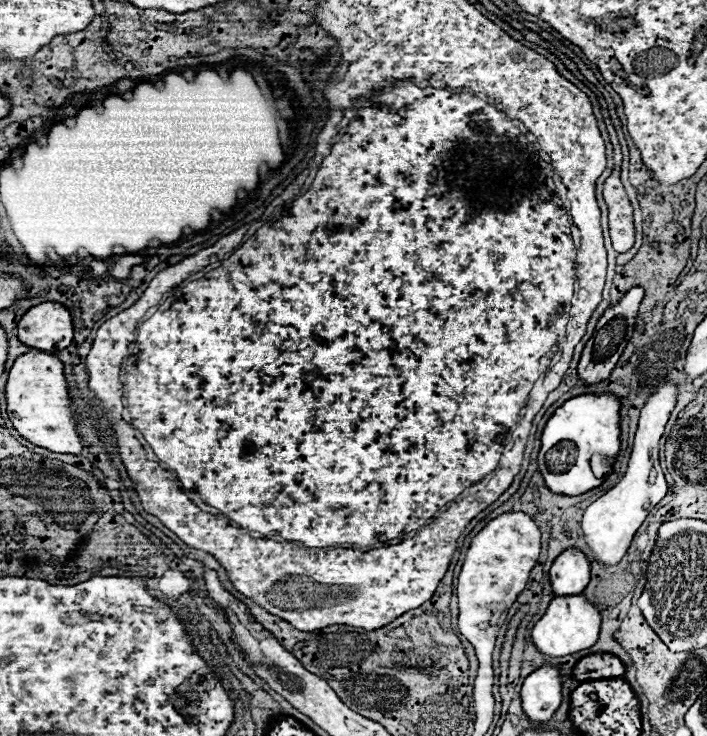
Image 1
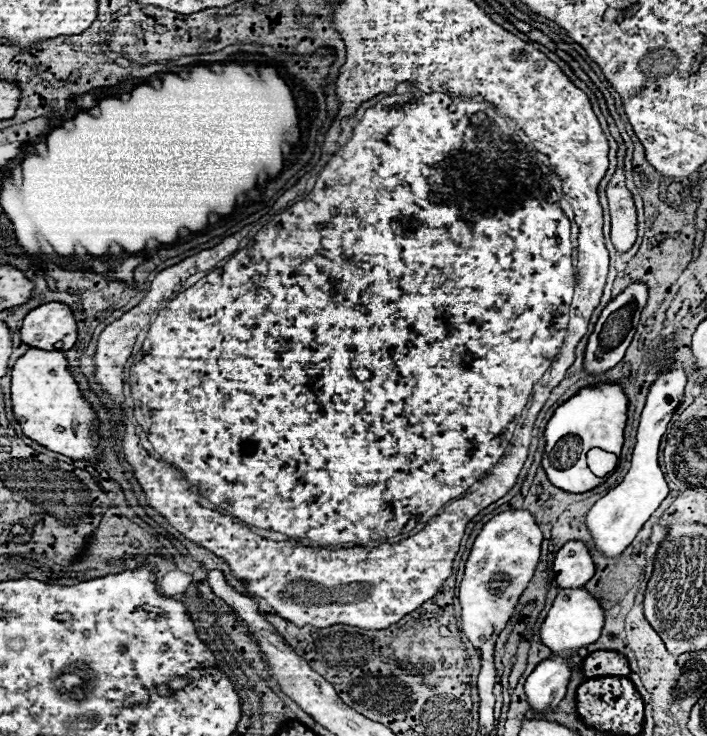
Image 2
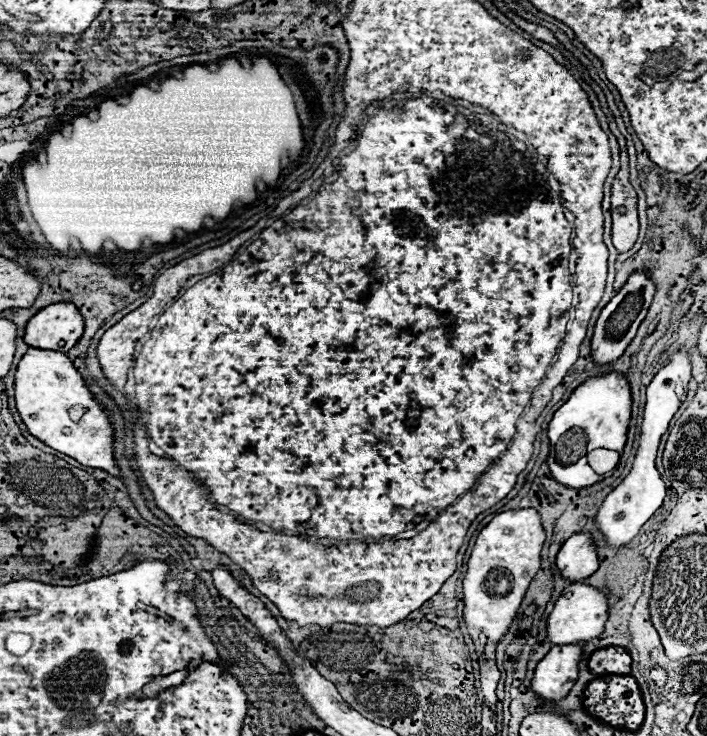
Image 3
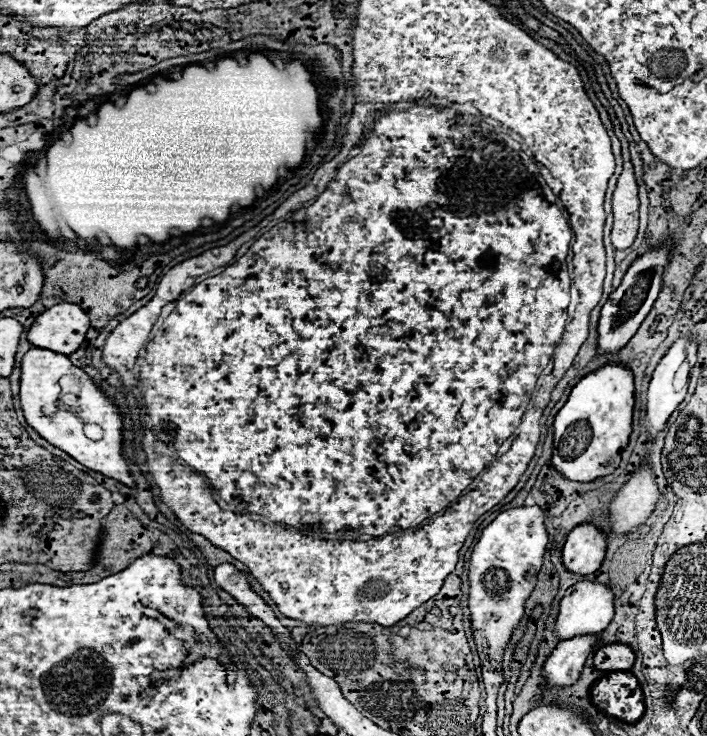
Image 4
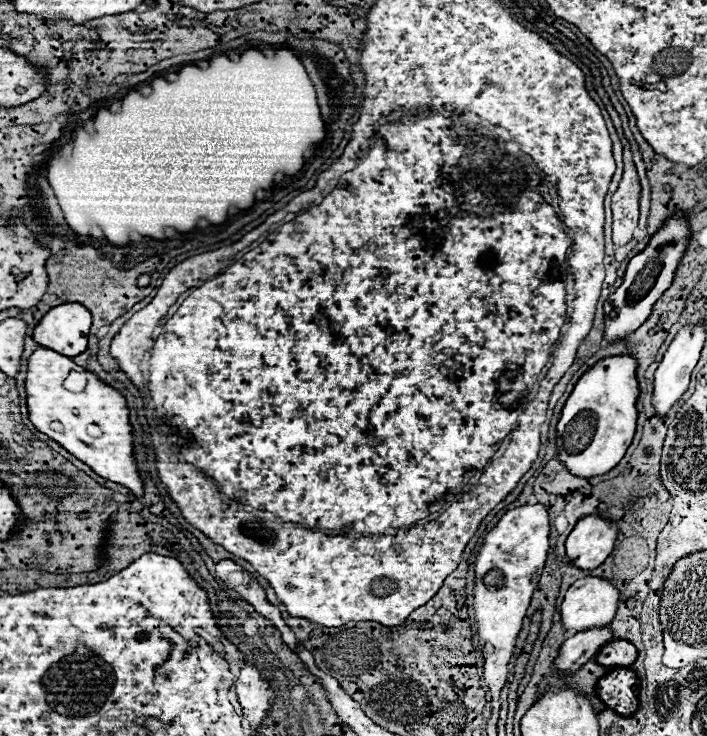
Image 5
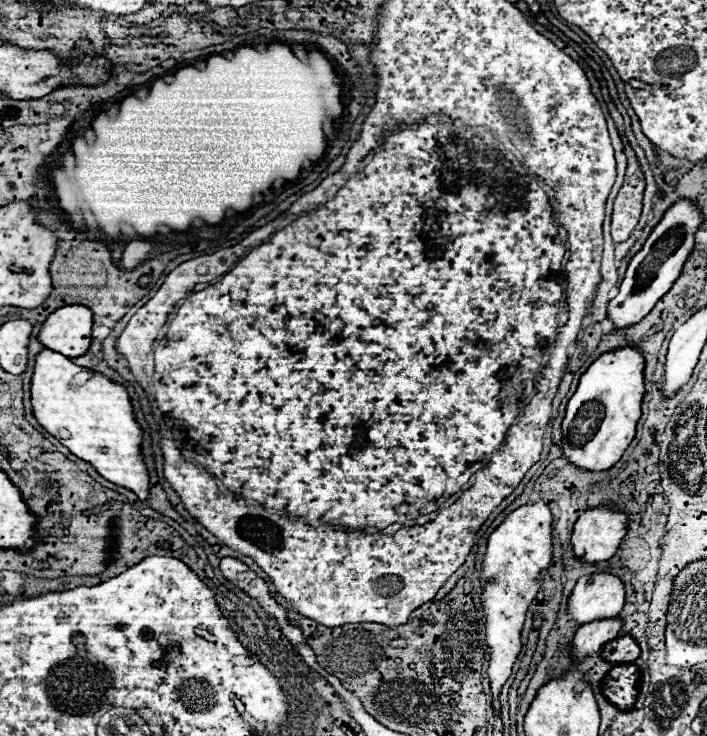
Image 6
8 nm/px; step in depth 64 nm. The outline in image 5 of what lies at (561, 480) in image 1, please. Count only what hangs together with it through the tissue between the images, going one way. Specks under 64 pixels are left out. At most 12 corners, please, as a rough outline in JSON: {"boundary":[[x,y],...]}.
{"boundary":[[632,356],[582,374],[556,426],[556,458],[610,472],[636,430]]}

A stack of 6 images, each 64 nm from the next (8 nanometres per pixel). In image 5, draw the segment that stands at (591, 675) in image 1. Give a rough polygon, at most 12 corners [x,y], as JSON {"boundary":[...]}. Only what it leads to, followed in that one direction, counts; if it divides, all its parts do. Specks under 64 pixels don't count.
{"boundary":[[608,642],[596,662],[606,668],[628,668],[638,650],[630,642]]}

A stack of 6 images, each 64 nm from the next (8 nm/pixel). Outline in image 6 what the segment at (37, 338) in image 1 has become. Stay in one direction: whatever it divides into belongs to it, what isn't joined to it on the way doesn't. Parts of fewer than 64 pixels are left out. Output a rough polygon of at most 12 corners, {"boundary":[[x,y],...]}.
{"boundary":[[68,304],[44,320],[38,340],[68,358],[84,356],[92,312]]}

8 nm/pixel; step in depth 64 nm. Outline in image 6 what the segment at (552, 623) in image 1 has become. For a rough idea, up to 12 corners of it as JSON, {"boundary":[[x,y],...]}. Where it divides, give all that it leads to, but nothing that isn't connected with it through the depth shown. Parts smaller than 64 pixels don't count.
{"boundary":[[612,574],[582,576],[566,612],[576,626],[614,618],[624,586]]}

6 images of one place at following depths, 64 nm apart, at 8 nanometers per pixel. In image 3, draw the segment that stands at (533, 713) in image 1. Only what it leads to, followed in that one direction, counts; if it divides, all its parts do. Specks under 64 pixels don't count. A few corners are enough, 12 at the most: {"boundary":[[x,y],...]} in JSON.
{"boundary":[[584,644],[552,646],[530,690],[542,702],[568,694]]}

